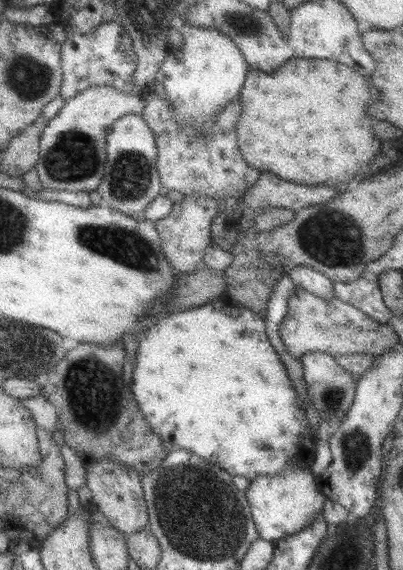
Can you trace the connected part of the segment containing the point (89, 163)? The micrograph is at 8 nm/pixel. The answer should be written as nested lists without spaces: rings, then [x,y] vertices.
[[[110,85],[90,86],[65,100],[58,113],[47,121],[46,127],[40,134],[39,156],[34,168],[43,187],[58,191],[90,192],[95,190],[104,174],[108,129],[123,115],[140,114],[144,104],[141,94],[120,93],[118,89]]]

